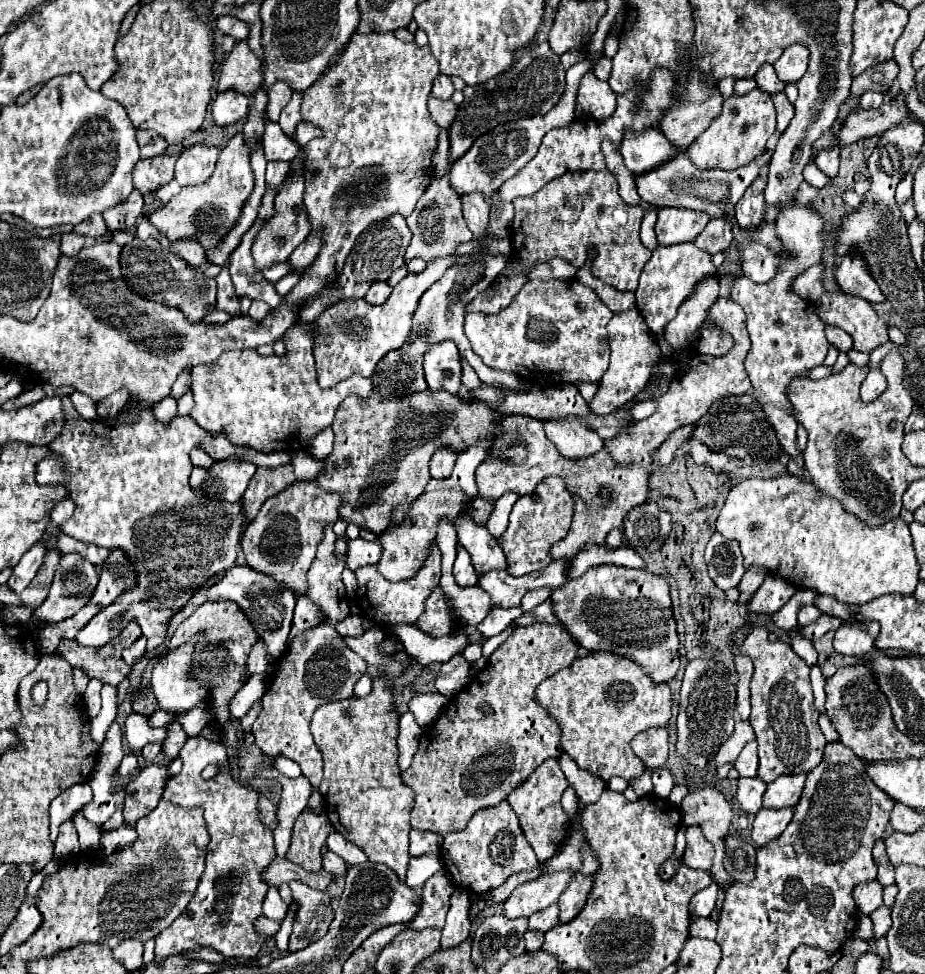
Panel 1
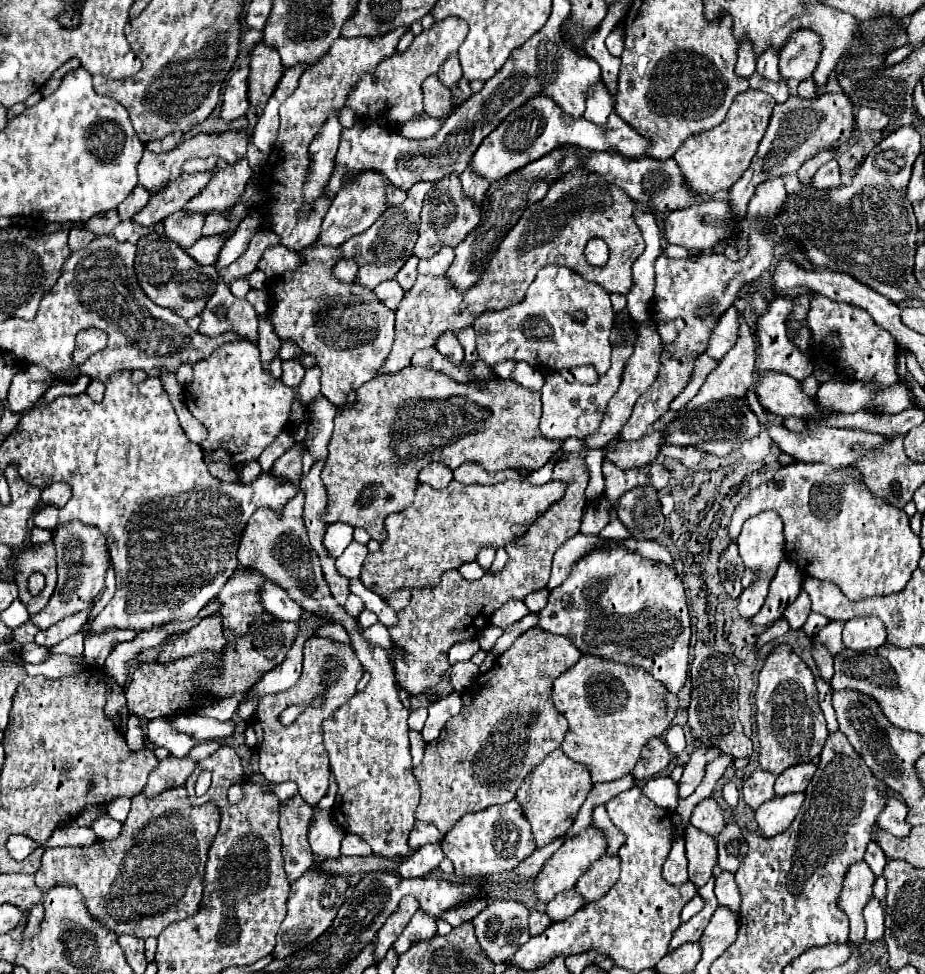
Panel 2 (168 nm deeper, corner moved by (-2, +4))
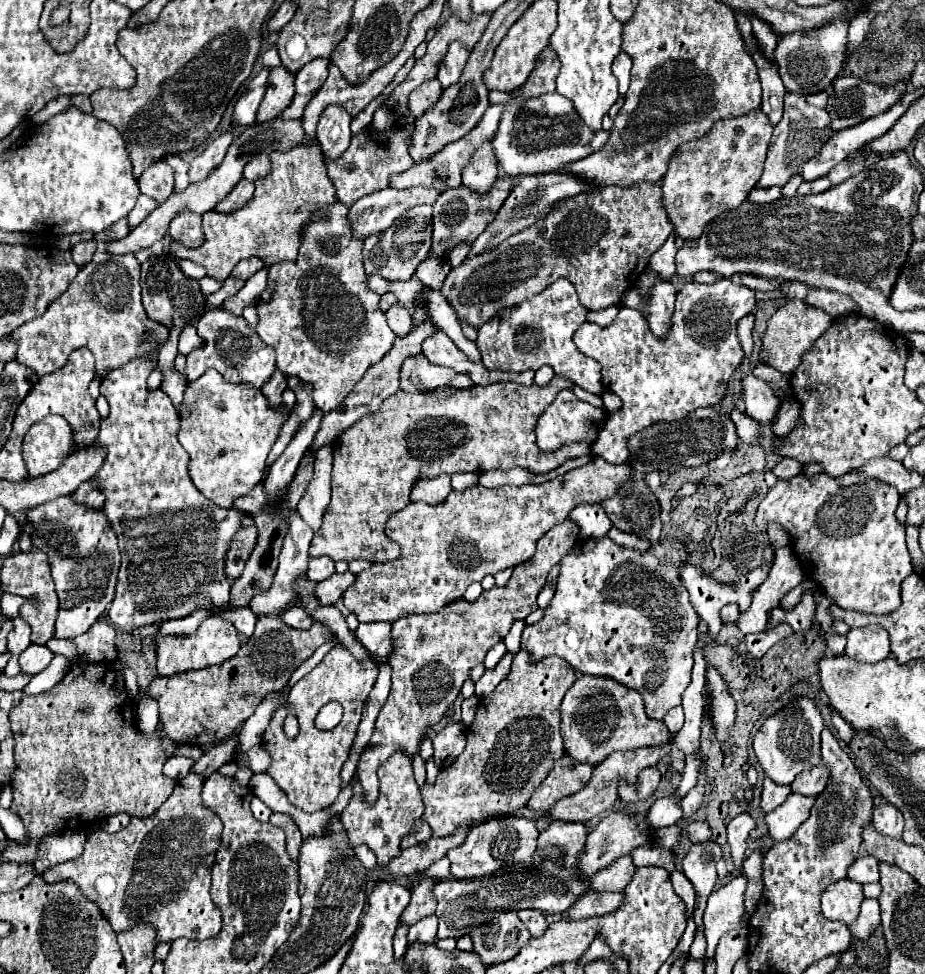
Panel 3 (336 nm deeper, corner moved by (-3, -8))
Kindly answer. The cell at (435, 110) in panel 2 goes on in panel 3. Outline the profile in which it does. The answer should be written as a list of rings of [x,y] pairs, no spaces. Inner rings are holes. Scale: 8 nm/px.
[[[437,79],[427,81],[425,85],[419,85],[411,95],[409,95],[408,108],[416,115],[416,118],[421,116],[428,107],[431,107],[443,93],[443,87],[439,85]]]

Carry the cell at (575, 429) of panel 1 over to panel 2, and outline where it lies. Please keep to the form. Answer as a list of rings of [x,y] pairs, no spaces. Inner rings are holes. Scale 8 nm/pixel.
[[[632,317],[616,321],[618,331],[624,335],[624,341],[612,345],[612,367],[608,373],[604,373],[598,383],[594,385],[582,385],[582,383],[568,383],[560,373],[548,373],[546,383],[542,387],[542,417],[540,417],[539,429],[546,439],[558,439],[566,441],[568,437],[588,437],[600,429],[604,411],[608,401],[614,397],[614,393],[620,387],[622,381],[622,371],[630,355],[634,353],[634,343],[638,337],[638,327],[640,323]]]

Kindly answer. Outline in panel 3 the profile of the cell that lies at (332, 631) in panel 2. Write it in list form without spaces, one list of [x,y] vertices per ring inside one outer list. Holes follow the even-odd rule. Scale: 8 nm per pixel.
[[[269,617],[269,621],[257,621],[249,641],[225,663],[171,677],[157,677],[147,687],[147,693],[159,703],[159,727],[163,735],[195,747],[205,747],[233,735],[235,729],[253,715],[263,697],[281,691],[291,673],[329,639],[331,631],[323,623],[313,625],[309,631],[299,631],[285,625],[279,617]]]

